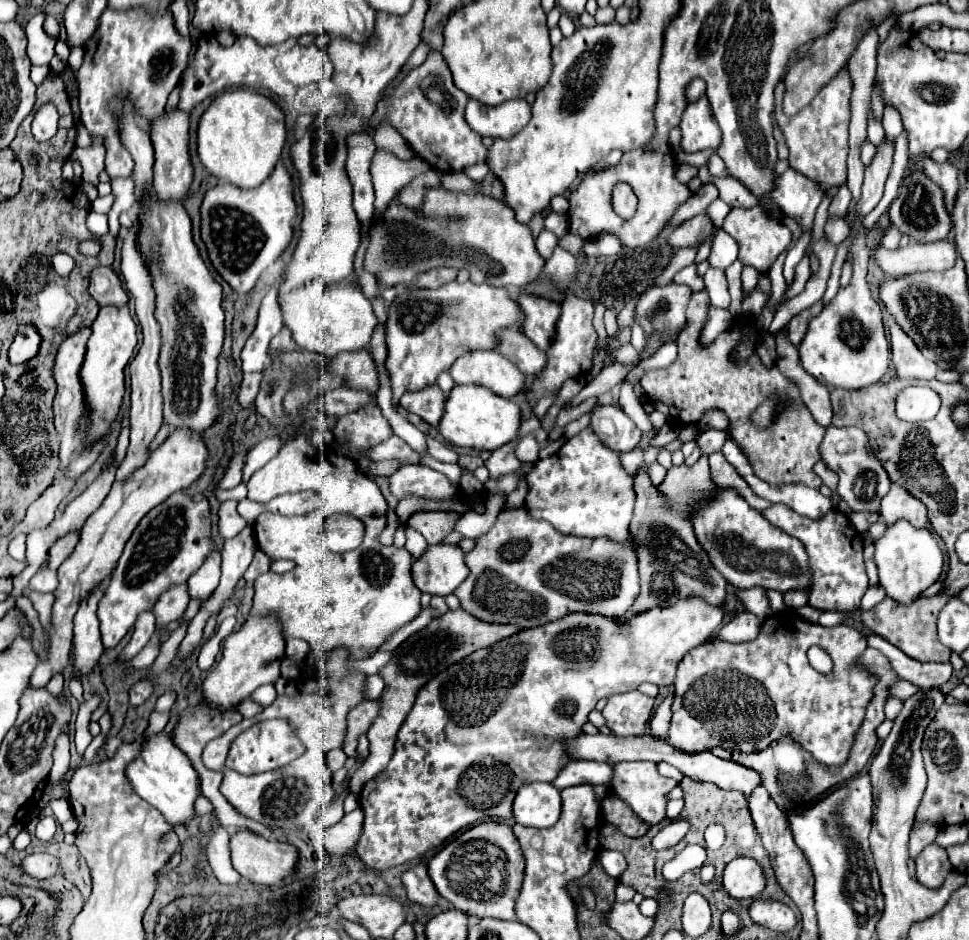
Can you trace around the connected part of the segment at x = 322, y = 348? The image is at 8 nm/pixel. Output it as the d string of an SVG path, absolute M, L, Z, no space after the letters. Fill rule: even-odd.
M353 280L341 282L339 286L329 286L323 292L311 292L309 286L303 286L283 298L283 324L293 332L295 342L303 350L313 350L323 356L337 356L341 352L371 348L371 336L379 326L379 320L373 314L371 302Z

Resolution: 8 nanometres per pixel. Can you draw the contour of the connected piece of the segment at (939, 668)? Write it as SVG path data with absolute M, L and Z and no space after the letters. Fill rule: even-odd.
M867 634L867 642L871 648L877 648L885 654L885 658L889 660L893 672L903 678L909 680L915 686L921 688L933 688L933 686L943 686L949 678L951 678L951 664L935 664L935 662L917 662L913 658L909 658L907 654L903 654L899 648L895 648L893 644L885 642L881 636L877 634Z

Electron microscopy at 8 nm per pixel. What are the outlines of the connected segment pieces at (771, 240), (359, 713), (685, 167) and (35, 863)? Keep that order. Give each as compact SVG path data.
M761 206L733 208L731 214L727 214L727 218L725 218L723 230L737 240L737 244L739 244L739 260L745 266L757 268L759 272L767 272L771 268L771 264L775 262L775 258L791 242L791 230L785 224L781 224L779 220L773 220L773 216L769 216Z
M367 700L367 702L361 702L359 708L353 708L349 712L349 732L345 736L345 746L343 746L343 750L349 758L355 758L357 740L365 732L363 728L369 728L373 718L379 716L379 704L381 704L381 700Z
M679 164L677 166L677 180L679 182L683 182L683 184L687 184L691 178L695 178L697 176L697 168L695 166L689 166L689 164Z
M37 852L37 854L31 854L27 856L23 862L21 862L21 868L31 874L33 878L51 878L53 874L57 874L61 870L61 860L59 856L53 856L53 854L47 854L47 852Z

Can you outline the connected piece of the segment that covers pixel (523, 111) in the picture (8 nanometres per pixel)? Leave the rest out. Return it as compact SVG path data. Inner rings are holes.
M469 100L465 120L481 136L513 138L531 120L531 106L527 100L509 100L499 106L485 106L477 100Z

